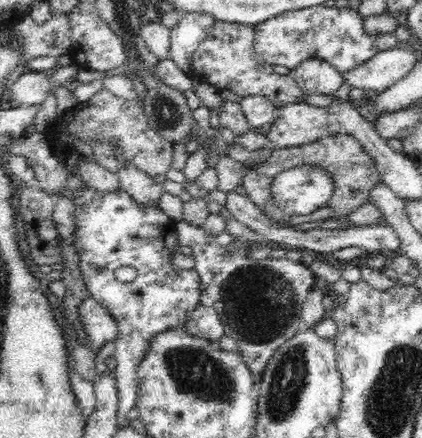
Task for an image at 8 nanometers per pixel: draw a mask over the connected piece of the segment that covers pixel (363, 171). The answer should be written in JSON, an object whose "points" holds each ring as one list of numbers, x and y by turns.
{"points":[[347,133,326,134,311,144,274,149,272,155,261,166,249,168,247,174,243,176,242,184,246,190,247,199,255,203,272,220,284,223,286,217,283,216,281,209,277,207,273,197,271,197,270,182,275,180,275,176,279,172,289,170,289,168,297,168,297,166,319,166,324,168,331,175,334,184,331,198,319,210,311,212,305,218,300,219,302,223,325,219,339,220,341,216,351,214,358,206,365,204,369,200,371,188,375,188,375,184,382,182,377,163,361,147,359,141,355,140,355,137]]}

